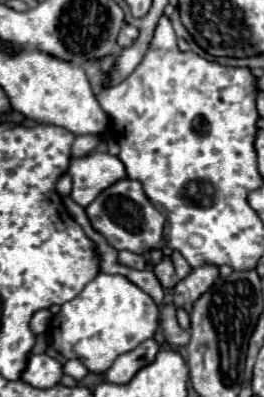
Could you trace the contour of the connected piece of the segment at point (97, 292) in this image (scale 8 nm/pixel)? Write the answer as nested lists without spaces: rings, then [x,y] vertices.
[[[98,274],[70,302],[62,304],[52,320],[52,340],[64,358],[80,360],[90,372],[106,372],[112,362],[152,338],[158,328],[158,306],[154,300],[120,274]]]

